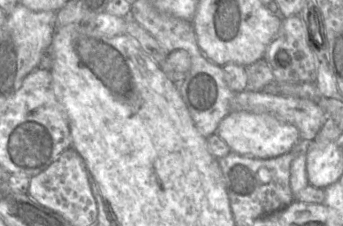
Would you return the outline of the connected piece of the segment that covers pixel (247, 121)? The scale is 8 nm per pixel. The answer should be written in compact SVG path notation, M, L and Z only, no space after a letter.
M233 111L224 117L216 131L231 151L243 156L268 159L290 152L300 142L298 129L269 114Z

